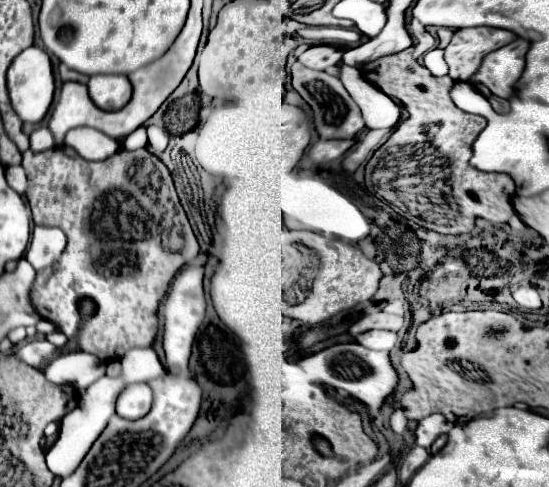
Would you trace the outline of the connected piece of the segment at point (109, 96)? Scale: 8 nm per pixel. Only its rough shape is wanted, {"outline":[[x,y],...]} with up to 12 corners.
{"outline":[[121,74],[89,78],[89,96],[101,110],[121,110],[131,82]]}

